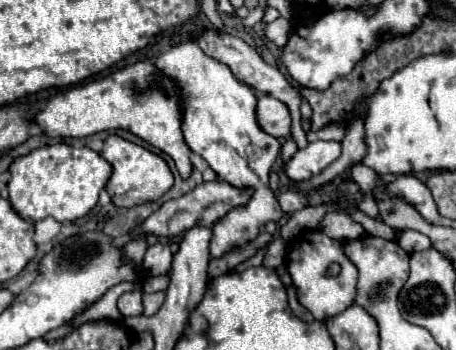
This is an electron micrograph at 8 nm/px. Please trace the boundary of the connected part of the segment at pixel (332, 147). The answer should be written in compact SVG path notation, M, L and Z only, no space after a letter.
M313 141L305 149L297 149L295 155L283 165L283 173L291 181L301 181L317 175L329 163L341 155L341 143L337 141Z

